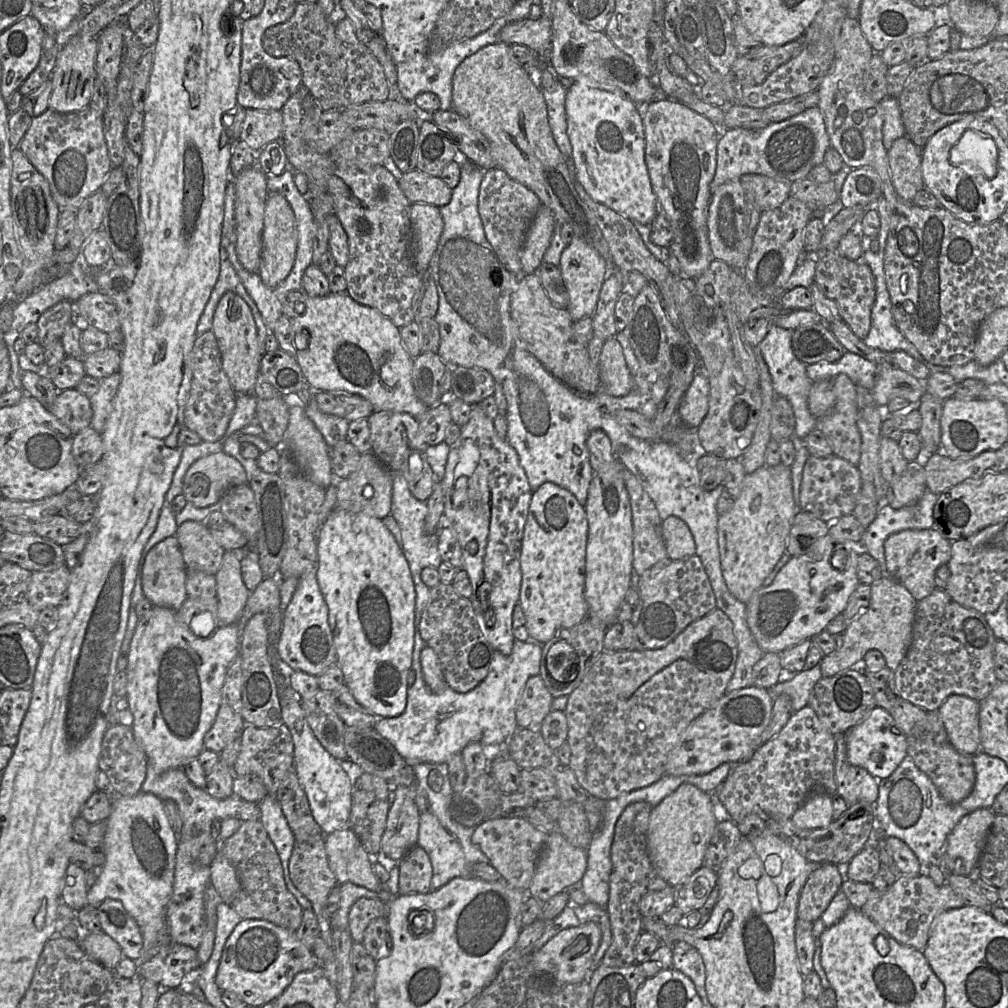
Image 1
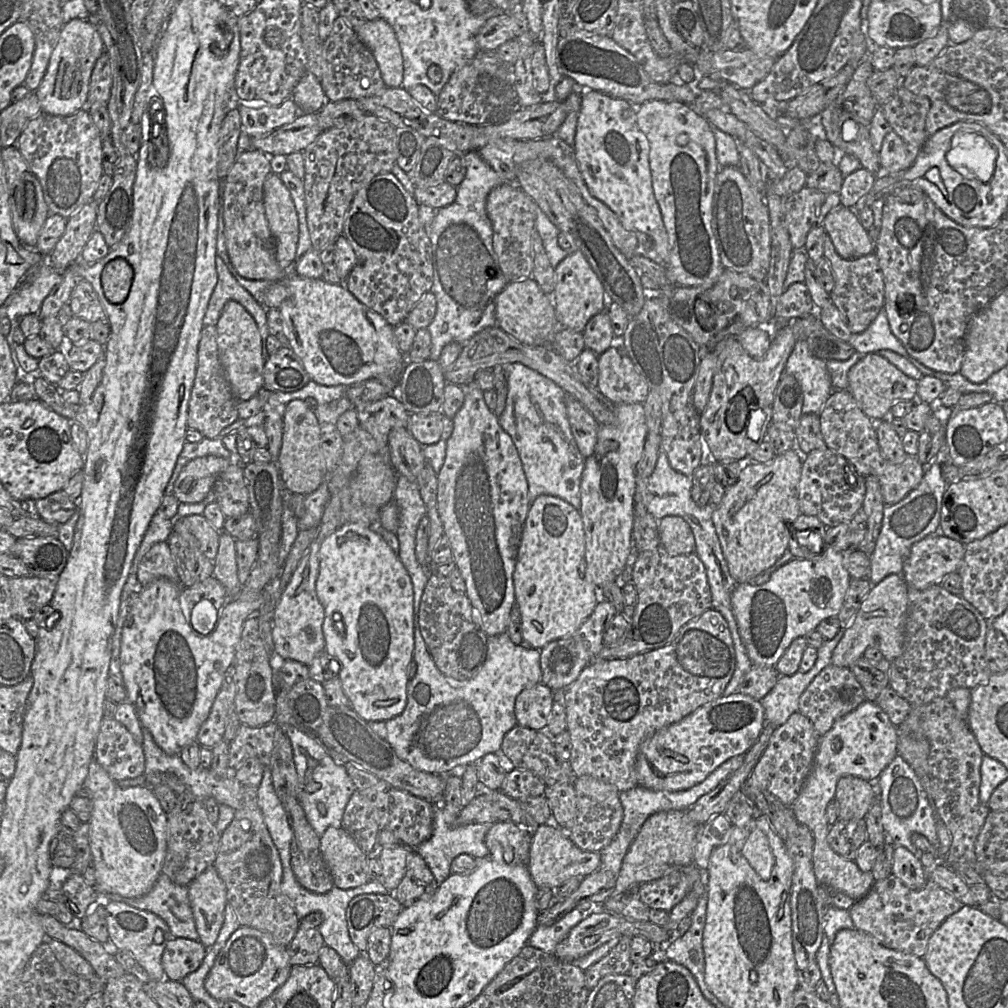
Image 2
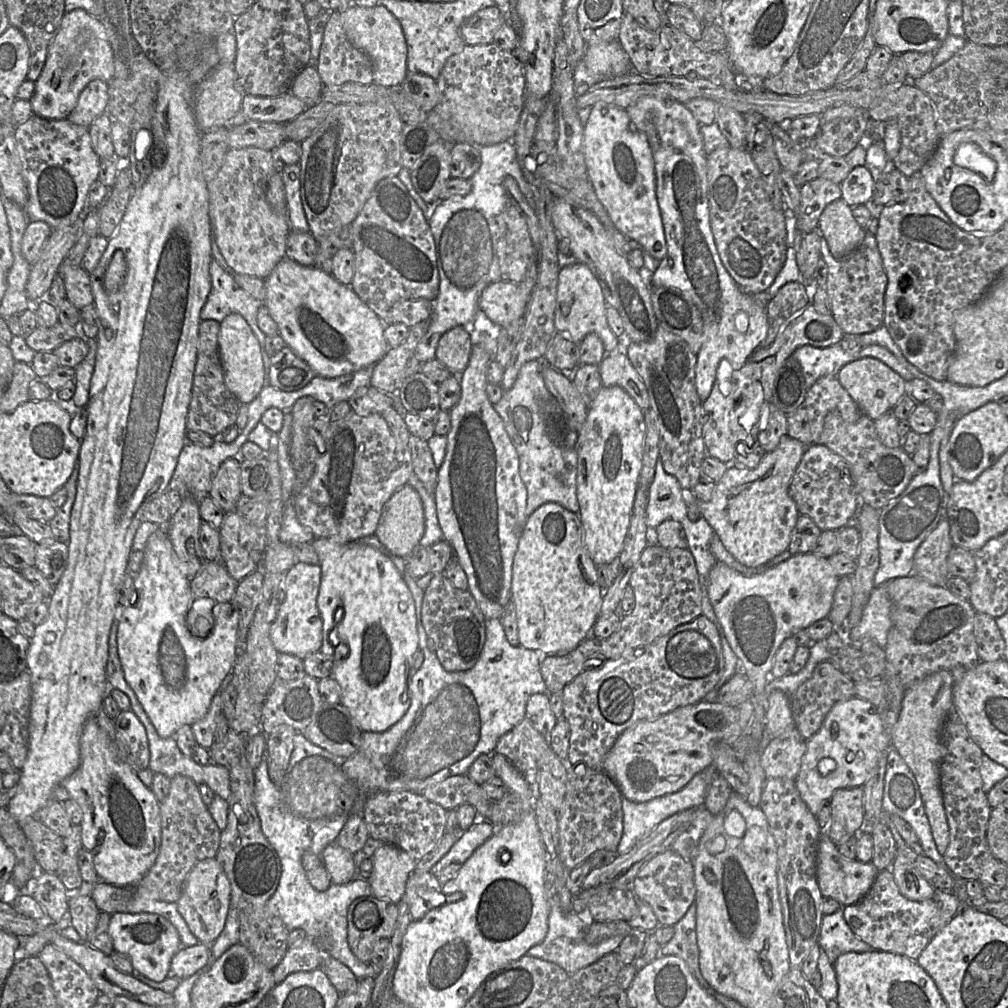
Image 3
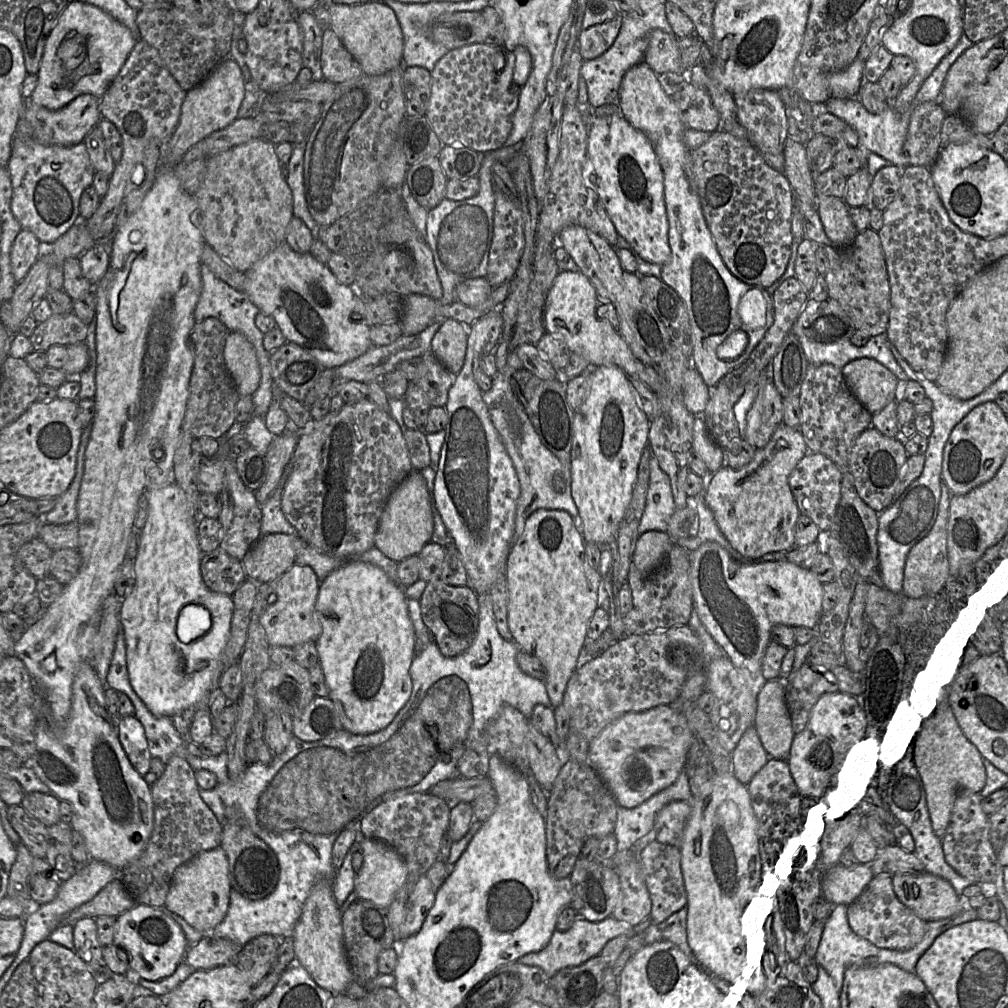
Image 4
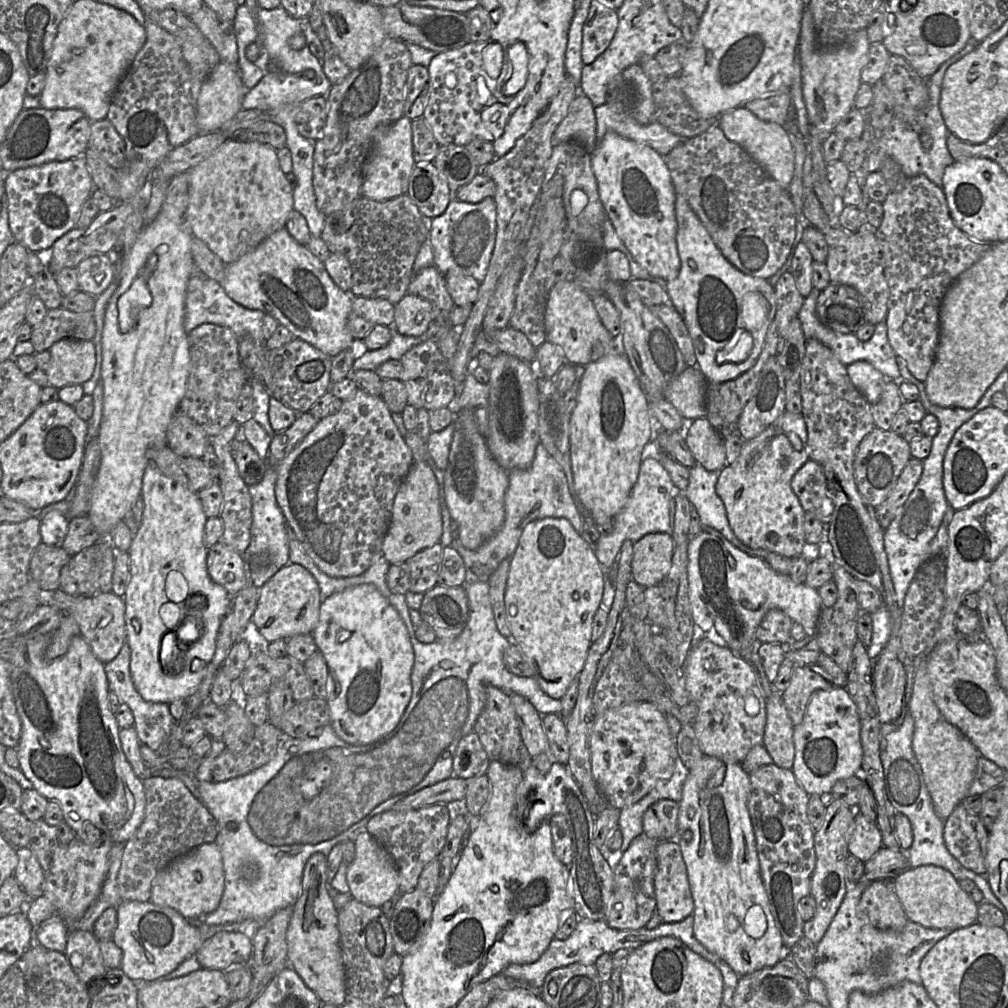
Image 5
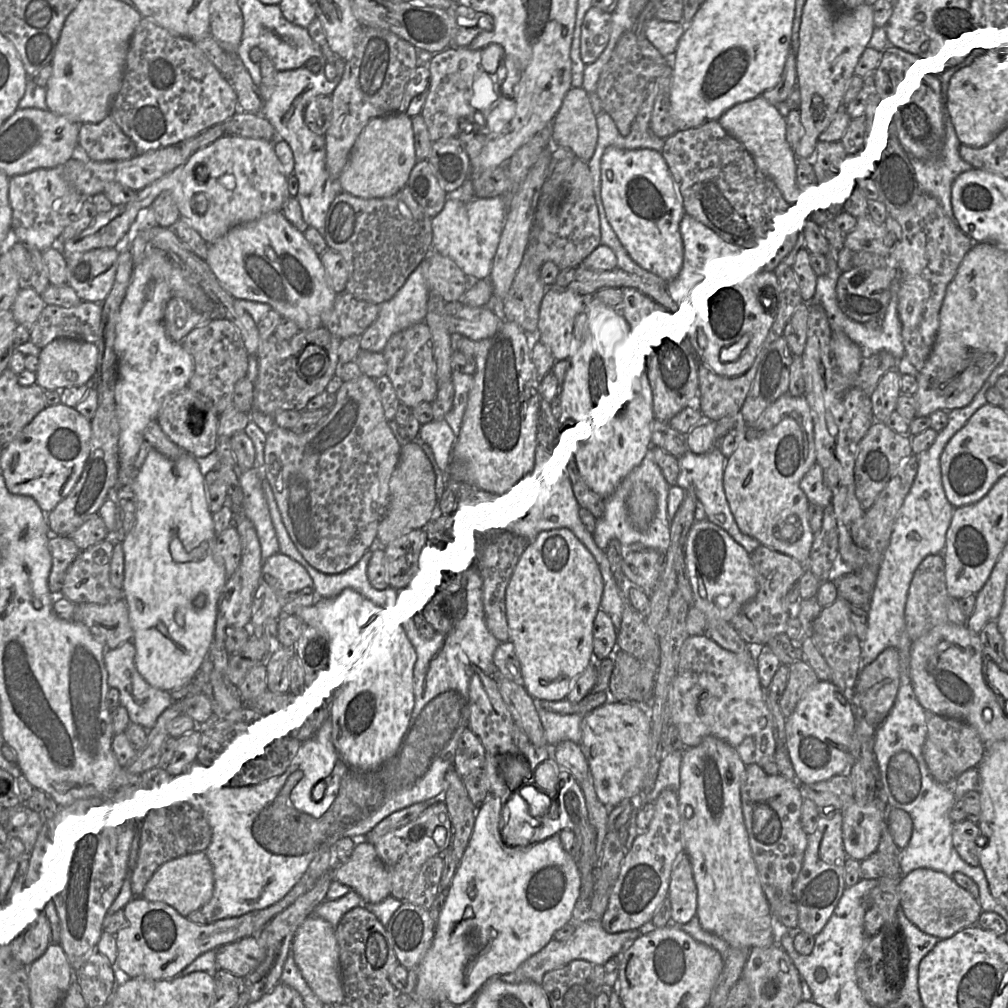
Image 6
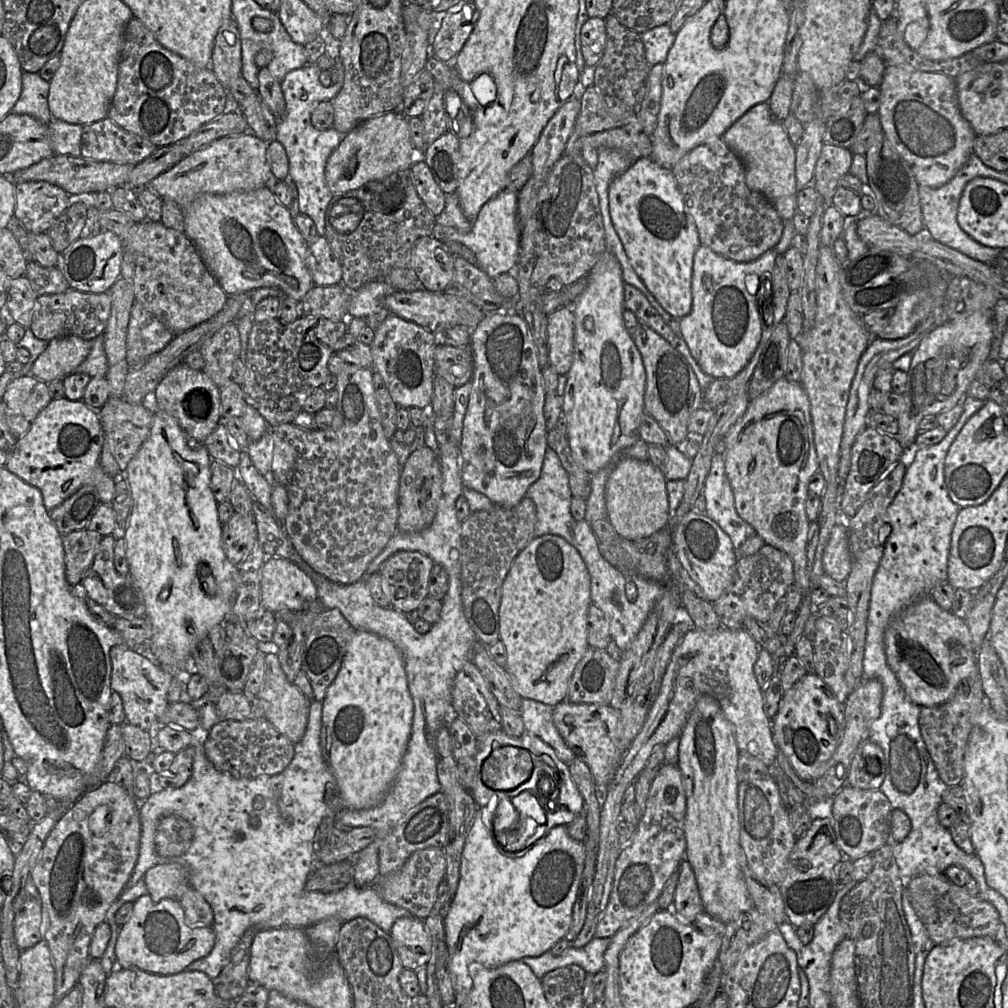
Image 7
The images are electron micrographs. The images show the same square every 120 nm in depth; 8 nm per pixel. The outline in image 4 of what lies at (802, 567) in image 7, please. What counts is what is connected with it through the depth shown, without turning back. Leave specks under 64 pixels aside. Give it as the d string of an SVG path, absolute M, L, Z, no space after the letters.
M780 424L769 442L757 448L750 463L741 469L722 466L705 479L704 500L730 545L747 558L760 558L770 552L787 552L795 547L794 531L800 516L789 486L789 476L797 463L809 452L800 429Z

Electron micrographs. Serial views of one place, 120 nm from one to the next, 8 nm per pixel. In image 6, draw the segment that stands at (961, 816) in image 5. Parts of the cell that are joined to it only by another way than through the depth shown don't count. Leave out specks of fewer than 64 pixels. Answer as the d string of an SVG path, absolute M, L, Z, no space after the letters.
M966 819L953 823L953 846L959 856L971 866L980 866L980 837L980 829L976 823Z

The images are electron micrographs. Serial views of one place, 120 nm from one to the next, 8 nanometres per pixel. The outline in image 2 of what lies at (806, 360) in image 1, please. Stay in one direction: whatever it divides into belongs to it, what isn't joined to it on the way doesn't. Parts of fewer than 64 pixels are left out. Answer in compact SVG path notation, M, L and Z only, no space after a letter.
M824 326L813 331L806 342L812 355L824 361L845 361L856 352L853 346L832 335Z

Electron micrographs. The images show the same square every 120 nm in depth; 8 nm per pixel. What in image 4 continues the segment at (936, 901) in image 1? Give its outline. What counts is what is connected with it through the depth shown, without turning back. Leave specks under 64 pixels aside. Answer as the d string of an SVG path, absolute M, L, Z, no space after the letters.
M891 874L874 875L860 896L847 907L851 930L878 948L907 951L916 946L925 933L926 921L921 920L896 897Z

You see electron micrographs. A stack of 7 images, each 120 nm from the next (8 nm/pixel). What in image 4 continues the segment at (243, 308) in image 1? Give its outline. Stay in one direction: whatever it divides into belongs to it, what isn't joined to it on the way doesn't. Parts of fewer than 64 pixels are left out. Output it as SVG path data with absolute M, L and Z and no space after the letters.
M241 333L227 335L224 361L239 395L252 396L260 384L260 367L253 345Z

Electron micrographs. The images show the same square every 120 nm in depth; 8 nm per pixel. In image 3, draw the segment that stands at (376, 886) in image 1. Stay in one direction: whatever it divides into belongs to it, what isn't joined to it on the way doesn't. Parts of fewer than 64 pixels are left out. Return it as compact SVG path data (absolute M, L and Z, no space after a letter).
M337 841L323 850L321 858L334 884L344 885L355 879L353 854L340 846Z

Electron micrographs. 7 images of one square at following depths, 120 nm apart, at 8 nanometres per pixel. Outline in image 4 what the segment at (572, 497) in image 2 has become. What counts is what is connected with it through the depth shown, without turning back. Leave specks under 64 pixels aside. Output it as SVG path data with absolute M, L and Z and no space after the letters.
M509 353L506 365L491 377L492 387L482 392L491 421L499 433L501 440L512 460L519 483L520 497L517 503L514 540L523 533L526 520L538 509L566 511L578 522L578 509L571 496L570 466L564 465L540 440L524 407L518 400L512 385L511 376L523 368L517 354Z

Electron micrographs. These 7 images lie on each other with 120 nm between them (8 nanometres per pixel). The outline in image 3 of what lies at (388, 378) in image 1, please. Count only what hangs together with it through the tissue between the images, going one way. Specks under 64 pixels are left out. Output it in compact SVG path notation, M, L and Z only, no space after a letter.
M284 257L264 279L264 285L263 305L277 323L279 334L317 376L337 378L374 366L389 350L383 320L332 274Z

